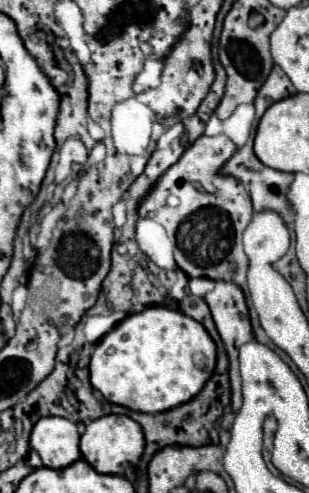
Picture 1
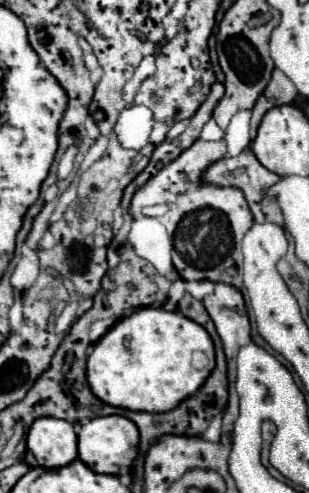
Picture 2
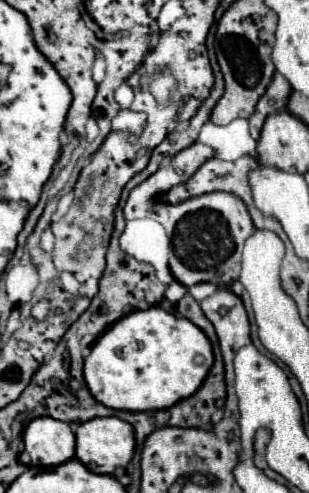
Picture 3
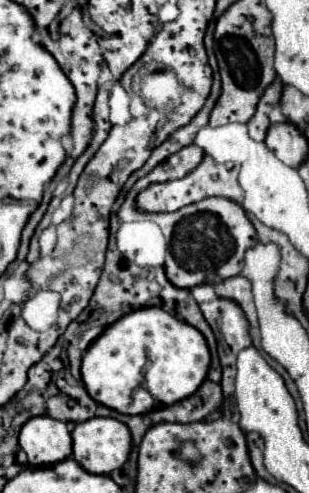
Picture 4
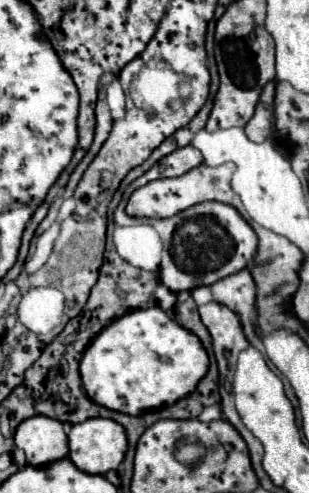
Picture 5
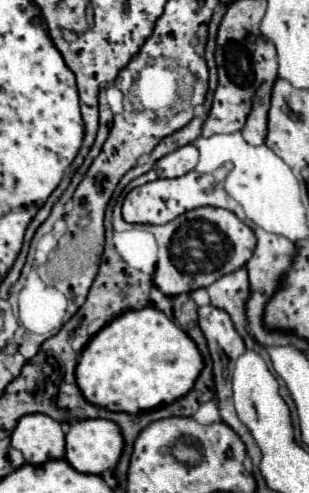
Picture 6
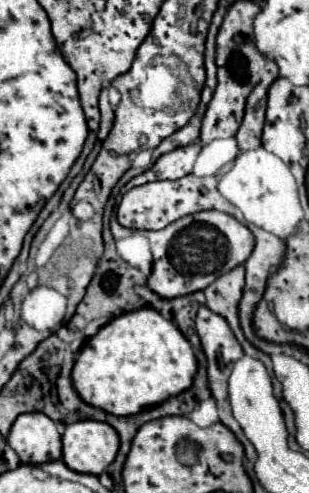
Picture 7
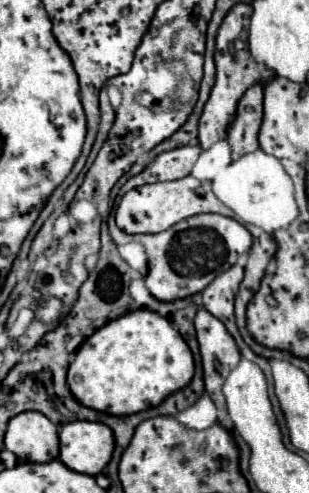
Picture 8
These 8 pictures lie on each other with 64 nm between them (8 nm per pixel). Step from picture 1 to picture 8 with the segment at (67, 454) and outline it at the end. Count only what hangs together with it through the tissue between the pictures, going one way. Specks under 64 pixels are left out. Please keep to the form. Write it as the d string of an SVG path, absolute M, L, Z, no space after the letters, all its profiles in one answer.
M22 412L8 422L4 446L20 460L50 462L60 454L58 430L40 412Z

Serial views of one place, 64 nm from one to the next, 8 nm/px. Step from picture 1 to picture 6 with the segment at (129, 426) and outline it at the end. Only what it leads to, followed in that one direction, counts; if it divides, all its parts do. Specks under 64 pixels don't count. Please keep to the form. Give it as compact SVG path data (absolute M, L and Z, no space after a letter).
M102 418L82 420L72 424L66 434L66 460L70 462L72 468L84 474L102 474L104 470L114 468L120 460L122 448L124 448L124 438L120 426L110 420L102 420Z

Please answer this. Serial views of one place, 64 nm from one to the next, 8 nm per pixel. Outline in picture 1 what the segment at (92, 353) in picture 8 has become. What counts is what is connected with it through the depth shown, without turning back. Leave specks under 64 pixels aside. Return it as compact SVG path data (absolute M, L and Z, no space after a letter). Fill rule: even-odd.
M148 306L138 314L126 316L104 338L98 340L90 360L90 382L112 404L120 404L136 412L156 414L192 400L212 376L214 366L216 366L216 344L200 322L192 320L190 316L178 310L170 310L164 306ZM196 354L200 354L202 360L194 358Z

